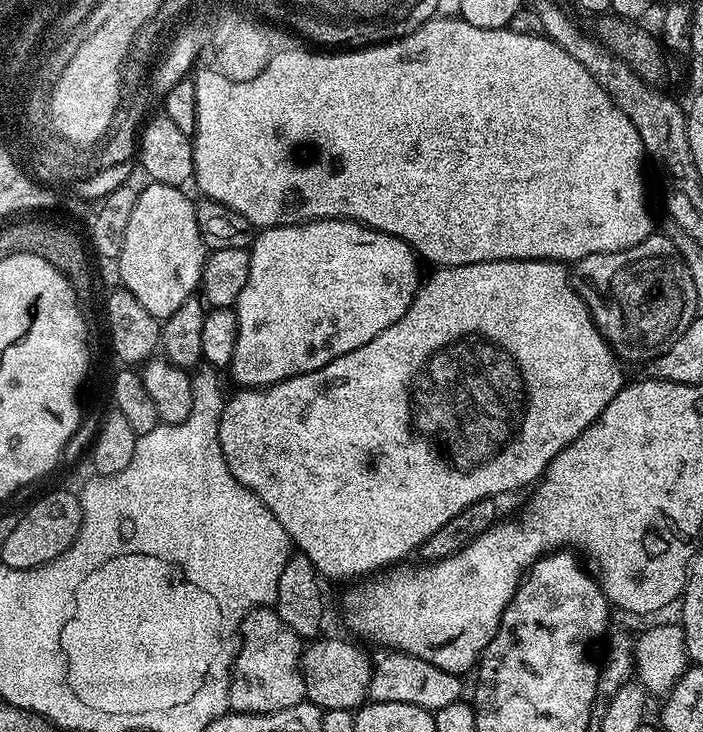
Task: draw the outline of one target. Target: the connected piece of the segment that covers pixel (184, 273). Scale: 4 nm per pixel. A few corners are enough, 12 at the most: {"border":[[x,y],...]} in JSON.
{"border":[[140,188],[119,283],[163,322],[199,289],[193,197]]}

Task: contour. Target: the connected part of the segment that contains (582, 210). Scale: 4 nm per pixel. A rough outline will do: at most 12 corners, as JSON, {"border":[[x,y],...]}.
{"border":[[431,18],[199,69],[194,184],[421,261],[653,235],[547,36]]}

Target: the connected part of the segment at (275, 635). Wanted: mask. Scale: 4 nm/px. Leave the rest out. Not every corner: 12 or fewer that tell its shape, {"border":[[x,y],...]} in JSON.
{"border":[[272,606],[240,628],[233,712],[305,699],[302,640]]}

